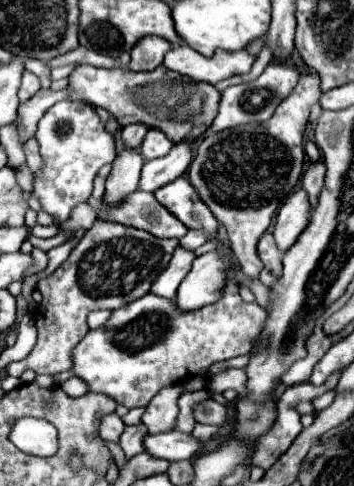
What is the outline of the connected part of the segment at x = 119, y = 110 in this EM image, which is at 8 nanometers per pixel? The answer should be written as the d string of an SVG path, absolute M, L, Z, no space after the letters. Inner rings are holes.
M78 66L70 74L70 100L82 100L92 106L102 106L108 110L122 126L126 124L144 124L148 128L158 128L178 144L178 140L196 140L212 124L220 92L206 82L190 80L176 72L170 72L166 66L158 66L152 72L132 72L124 68L96 68L96 66Z

